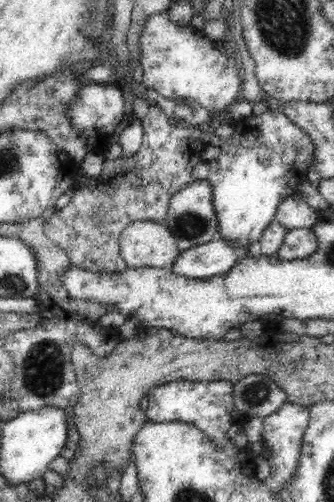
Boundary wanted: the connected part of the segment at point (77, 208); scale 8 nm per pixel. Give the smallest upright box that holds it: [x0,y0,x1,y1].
[44,105,196,274]

